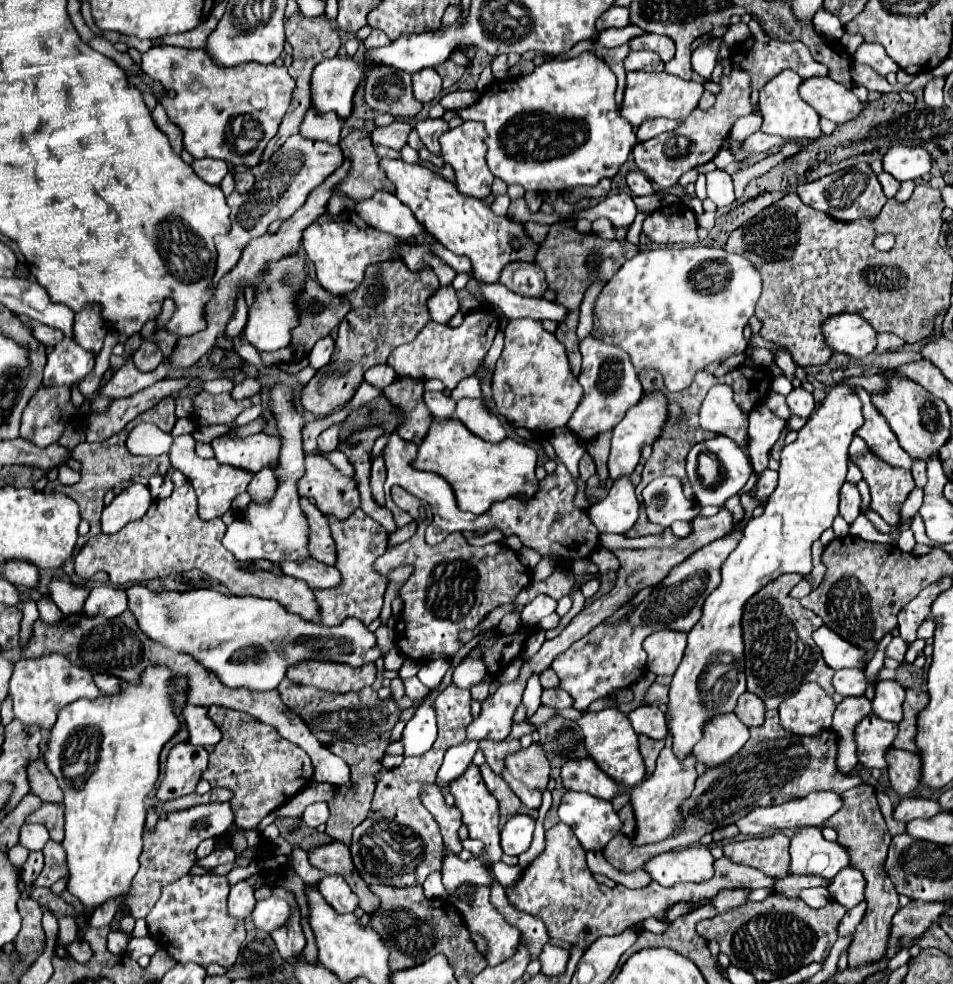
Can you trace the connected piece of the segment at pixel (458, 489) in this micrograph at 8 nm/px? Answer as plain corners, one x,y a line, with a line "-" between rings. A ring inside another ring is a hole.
438,418
432,420
426,438
418,446
414,468
440,474
452,486
458,508
474,514
486,512
494,500
506,500
516,494
530,498
538,488
538,480
534,476
534,448
512,438
504,438
496,444
482,442
482,438
470,434
470,430
466,430
466,426
462,426
456,418
446,418
446,422

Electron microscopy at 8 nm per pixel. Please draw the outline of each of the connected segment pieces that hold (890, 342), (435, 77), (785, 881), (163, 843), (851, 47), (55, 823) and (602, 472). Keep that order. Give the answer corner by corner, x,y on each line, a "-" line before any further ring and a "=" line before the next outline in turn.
884,332
884,334
876,334
876,348
874,352
886,352
886,350
892,350
892,348
900,348
904,346
904,340
898,338
896,334
890,334
890,332
=
426,68
420,70
418,74
412,74
412,88
414,88
414,96
426,104
440,94
442,78
434,68
=
786,876
778,880
778,886
774,886
774,892
782,896
796,898
802,888
814,888
814,886
828,886
830,882
816,876
=
214,802
214,804
198,804
188,810
180,812
168,812
162,814
154,832
144,832
144,852
140,856
140,870
134,876
132,888
126,896
122,896
122,902
130,908
130,914
134,918
146,918
146,914
154,908
154,902
158,902
160,892
166,884
176,882
196,862
196,848
206,838
216,838
228,830
234,816
228,802
=
844,33
840,39
840,44
845,48
845,50
853,55
857,48
864,42
864,39
861,34
848,34
=
58,804
58,812
34,812
28,822
40,822
48,828
50,838
56,842
62,842
64,838
64,806
=
612,432
600,434
600,436
594,438
592,442
588,442
588,446
586,446
588,454
594,458
594,462
596,462
596,466
598,466
598,476
600,476
600,486
602,486
602,488
604,488
606,482
608,482
606,460
608,460
608,454
610,454
610,436
612,436

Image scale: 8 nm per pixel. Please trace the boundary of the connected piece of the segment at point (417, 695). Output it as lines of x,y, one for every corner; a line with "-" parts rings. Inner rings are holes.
406,678
404,688
406,688
406,696
412,698
414,702
420,702
428,694
428,688
418,678

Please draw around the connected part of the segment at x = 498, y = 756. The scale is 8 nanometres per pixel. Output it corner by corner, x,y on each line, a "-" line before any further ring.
480,740
480,750
484,752
486,764
498,774
504,768
504,756
520,748
520,740

